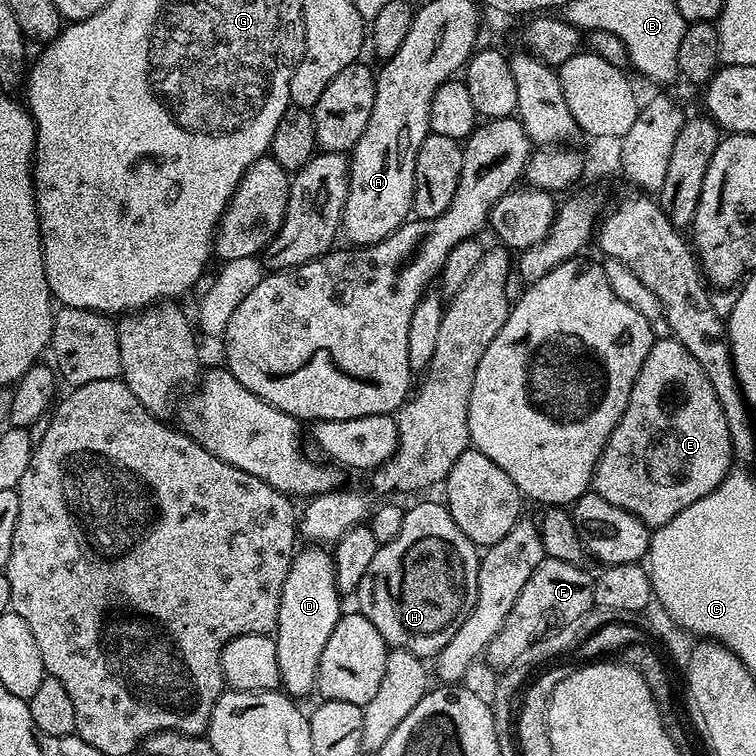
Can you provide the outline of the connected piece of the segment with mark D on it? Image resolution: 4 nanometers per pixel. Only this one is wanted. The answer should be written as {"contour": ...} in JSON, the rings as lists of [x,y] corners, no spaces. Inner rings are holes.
{"contour":[[[324,546],[304,547],[292,557],[292,565],[282,586],[274,629],[280,683],[283,691],[293,698],[301,698],[316,688],[320,655],[322,650],[326,650],[326,642],[330,634],[334,634],[334,626],[342,615],[342,593],[336,589],[331,551]]]}

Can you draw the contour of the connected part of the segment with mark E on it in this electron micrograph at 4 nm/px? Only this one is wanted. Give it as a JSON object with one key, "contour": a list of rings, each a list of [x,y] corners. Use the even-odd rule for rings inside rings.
{"contour":[[[674,338],[667,339],[657,339],[653,343],[650,354],[646,354],[646,362],[642,362],[642,366],[638,370],[638,378],[630,390],[630,398],[628,399],[626,410],[622,414],[618,426],[614,426],[614,430],[608,439],[608,444],[602,450],[600,460],[596,464],[596,473],[592,475],[592,488],[606,502],[610,502],[610,506],[618,506],[622,510],[634,514],[652,530],[661,528],[663,524],[668,524],[670,518],[682,514],[682,510],[686,510],[686,506],[694,506],[694,502],[698,502],[698,498],[706,498],[706,494],[713,492],[734,468],[730,430],[726,426],[726,418],[722,414],[722,406],[716,403],[714,386],[710,386],[710,378],[706,378],[702,366],[696,361],[694,354],[690,354],[690,350],[686,350],[686,346],[682,346],[682,342],[678,342]]]}

